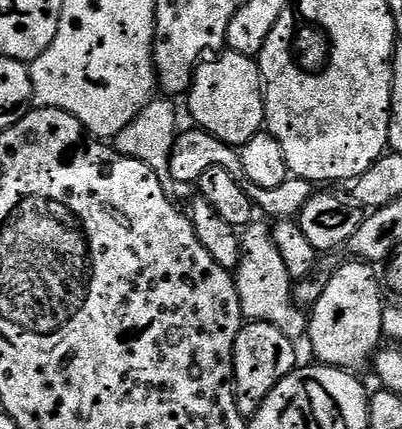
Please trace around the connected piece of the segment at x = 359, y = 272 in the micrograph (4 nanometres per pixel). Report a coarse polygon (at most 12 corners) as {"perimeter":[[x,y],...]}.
{"perimeter":[[348,259],[310,309],[320,365],[368,367],[383,340],[376,269]]}

